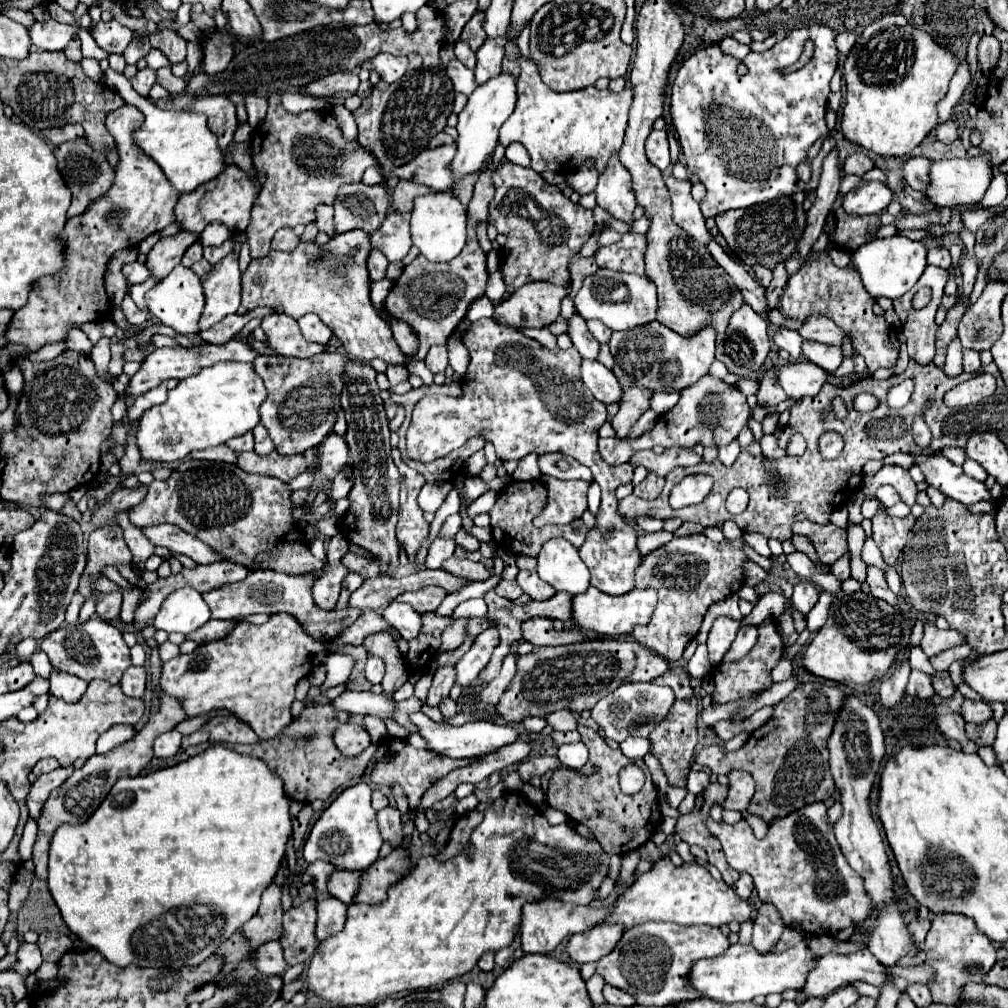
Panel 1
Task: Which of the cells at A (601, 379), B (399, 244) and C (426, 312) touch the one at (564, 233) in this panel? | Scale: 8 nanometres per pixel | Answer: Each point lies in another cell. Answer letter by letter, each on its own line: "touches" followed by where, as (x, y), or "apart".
A: apart
B: apart
C: touches (494, 189)

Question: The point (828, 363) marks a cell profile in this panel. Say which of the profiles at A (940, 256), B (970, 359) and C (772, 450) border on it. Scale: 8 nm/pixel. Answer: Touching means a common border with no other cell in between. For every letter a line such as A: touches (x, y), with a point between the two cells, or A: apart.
A: apart
B: apart
C: apart

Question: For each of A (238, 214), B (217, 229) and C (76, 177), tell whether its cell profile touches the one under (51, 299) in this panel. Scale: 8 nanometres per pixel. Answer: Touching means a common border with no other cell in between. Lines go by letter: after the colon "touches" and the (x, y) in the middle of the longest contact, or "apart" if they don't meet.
A: touches (174, 208)
B: apart
C: touches (96, 199)

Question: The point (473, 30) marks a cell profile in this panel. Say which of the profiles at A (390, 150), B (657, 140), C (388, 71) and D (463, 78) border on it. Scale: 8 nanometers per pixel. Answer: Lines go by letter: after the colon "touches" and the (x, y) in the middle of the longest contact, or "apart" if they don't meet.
A: apart
B: apart
C: apart
D: apart

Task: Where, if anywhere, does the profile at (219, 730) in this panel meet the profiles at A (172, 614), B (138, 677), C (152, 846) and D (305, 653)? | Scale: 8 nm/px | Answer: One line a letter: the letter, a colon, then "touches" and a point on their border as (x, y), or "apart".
A: apart
B: apart
C: touches (219, 742)
D: touches (248, 725)

